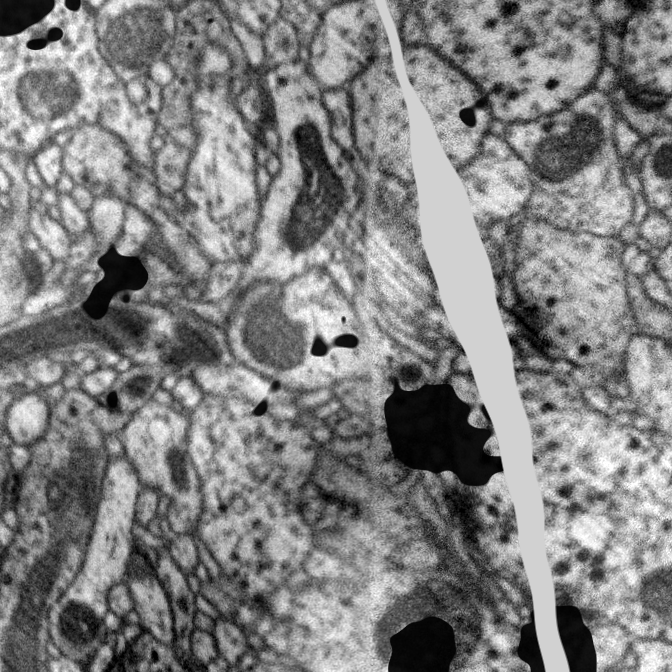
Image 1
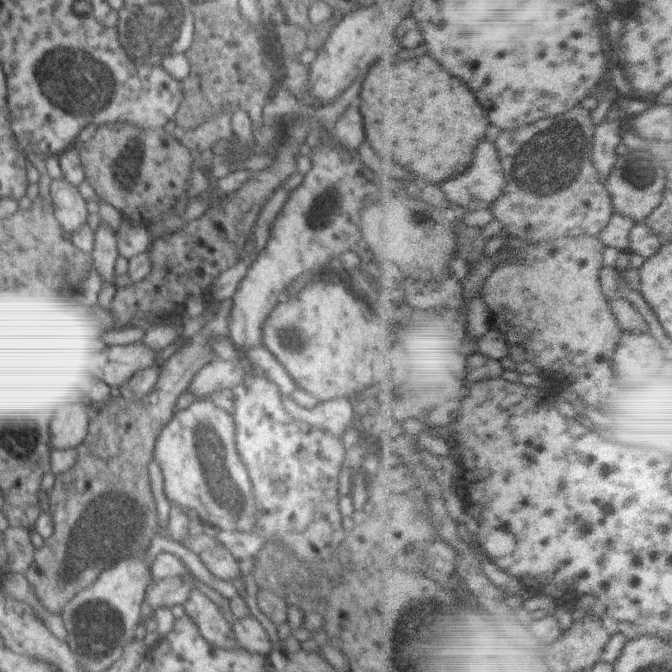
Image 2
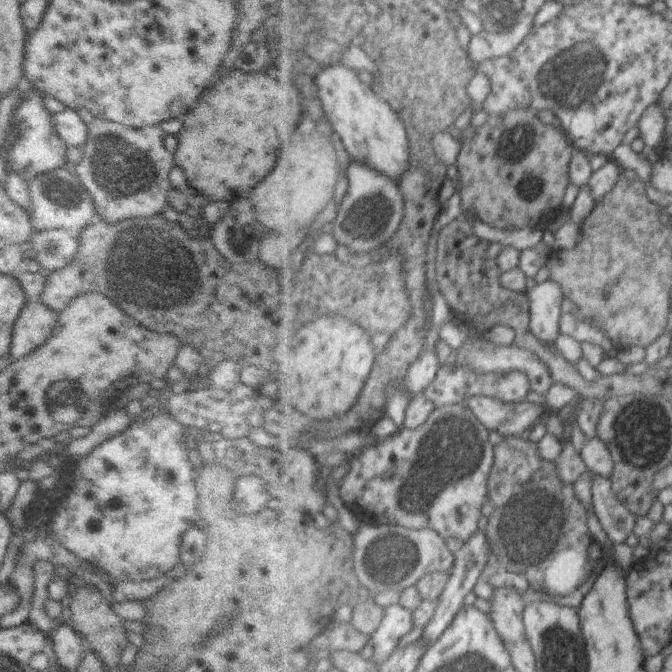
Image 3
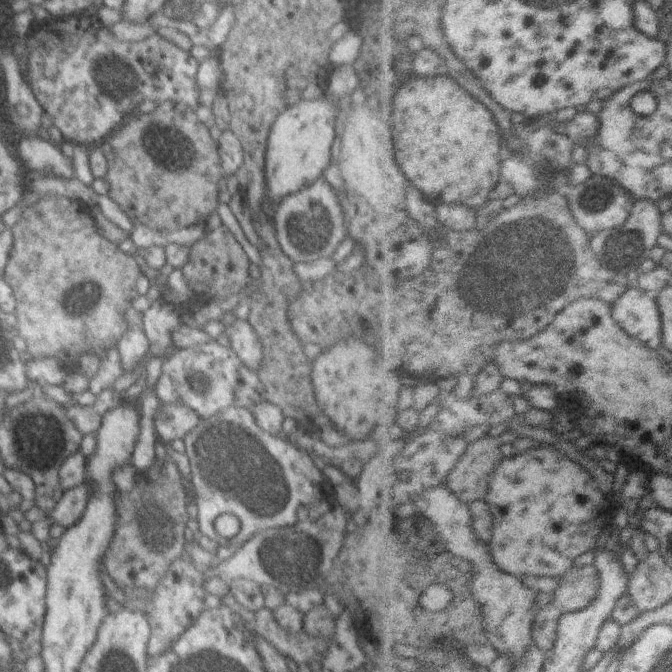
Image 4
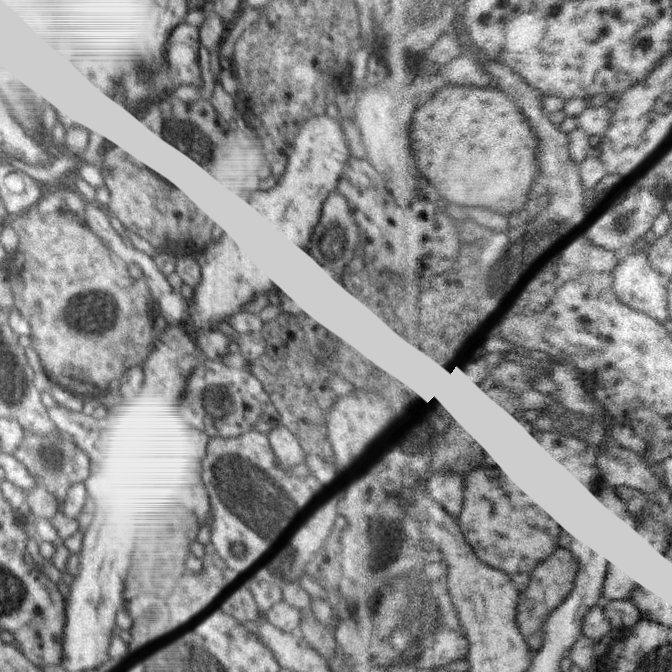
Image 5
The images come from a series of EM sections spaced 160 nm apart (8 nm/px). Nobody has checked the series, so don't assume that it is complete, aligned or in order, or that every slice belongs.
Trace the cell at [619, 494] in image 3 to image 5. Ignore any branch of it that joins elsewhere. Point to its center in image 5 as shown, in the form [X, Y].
[56, 460]

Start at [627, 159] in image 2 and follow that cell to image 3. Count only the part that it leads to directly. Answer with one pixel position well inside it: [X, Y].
[55, 201]

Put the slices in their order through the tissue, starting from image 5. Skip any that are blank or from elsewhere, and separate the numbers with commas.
5, 4, 3, 2, 1

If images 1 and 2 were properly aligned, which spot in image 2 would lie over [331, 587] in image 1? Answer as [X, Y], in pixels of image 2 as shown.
[355, 582]

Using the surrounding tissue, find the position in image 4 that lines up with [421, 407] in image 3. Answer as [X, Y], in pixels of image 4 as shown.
[250, 407]

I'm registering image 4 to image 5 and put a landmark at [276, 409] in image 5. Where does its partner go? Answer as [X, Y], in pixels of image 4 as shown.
[275, 387]

